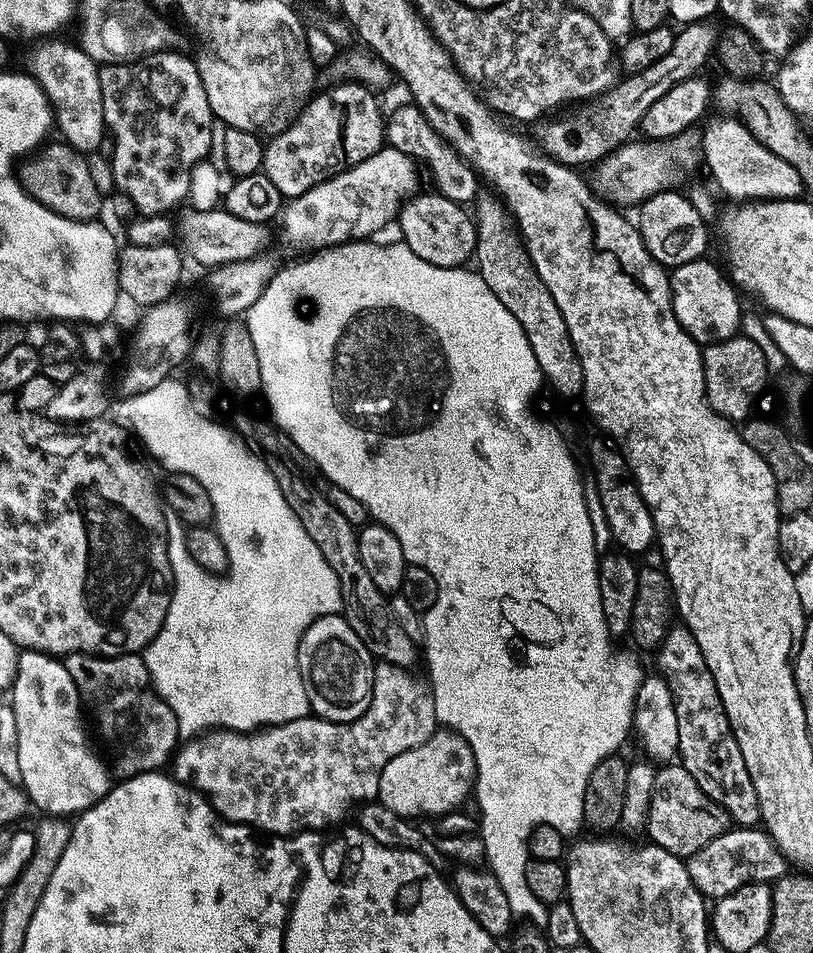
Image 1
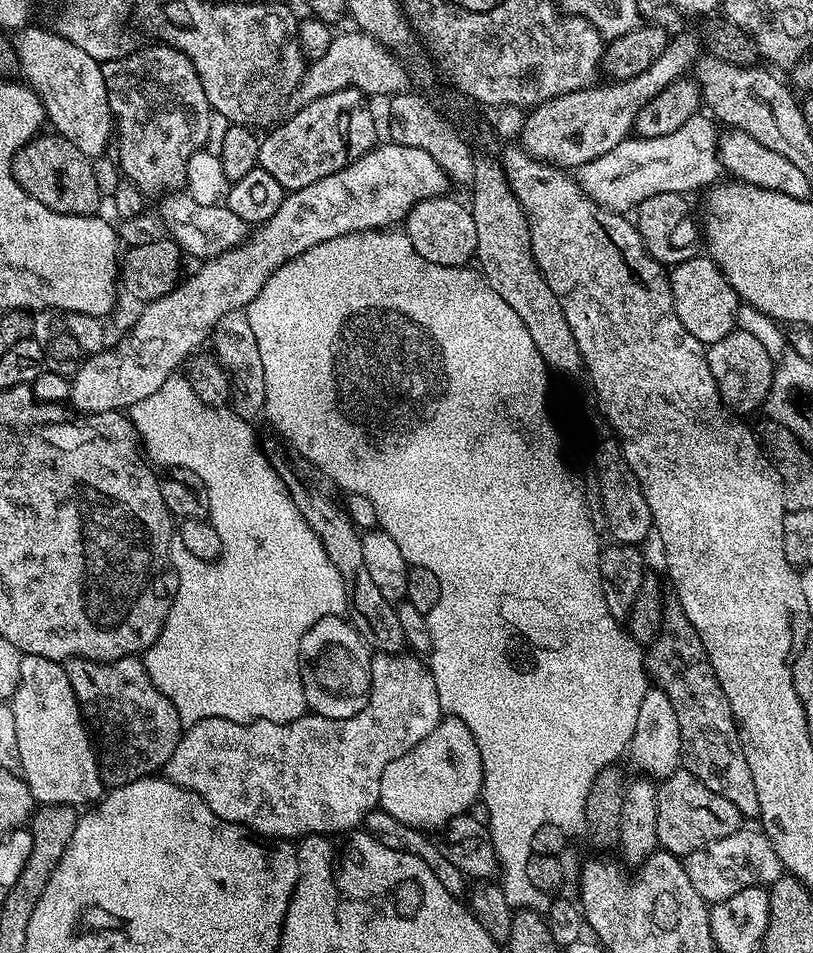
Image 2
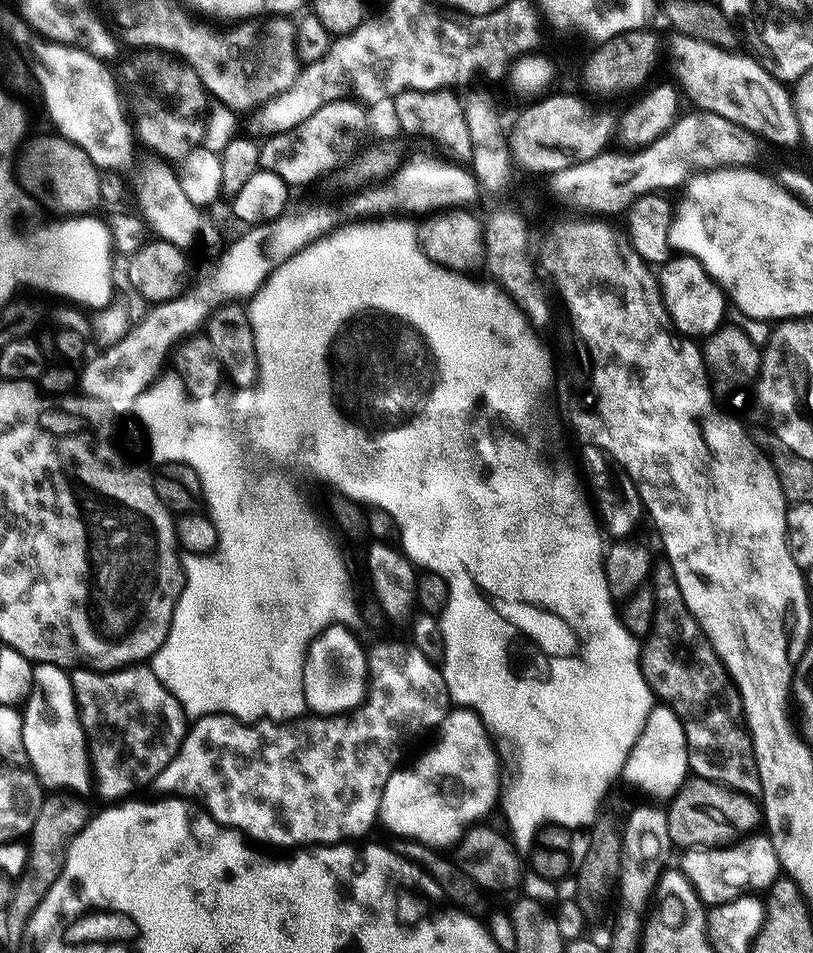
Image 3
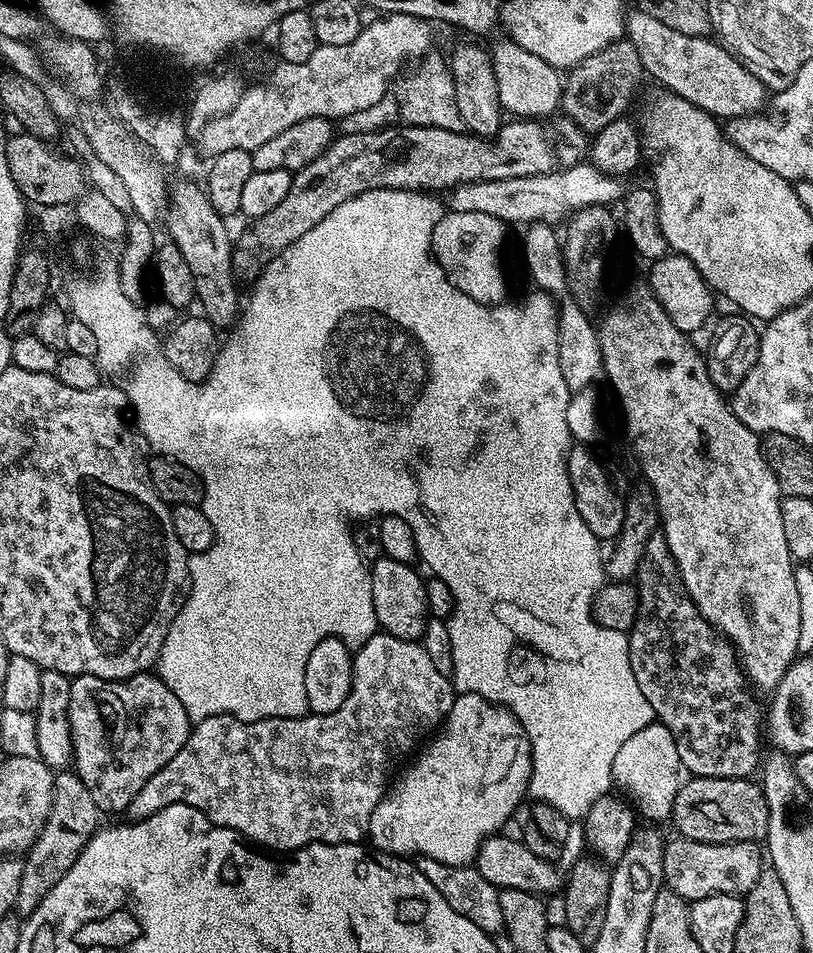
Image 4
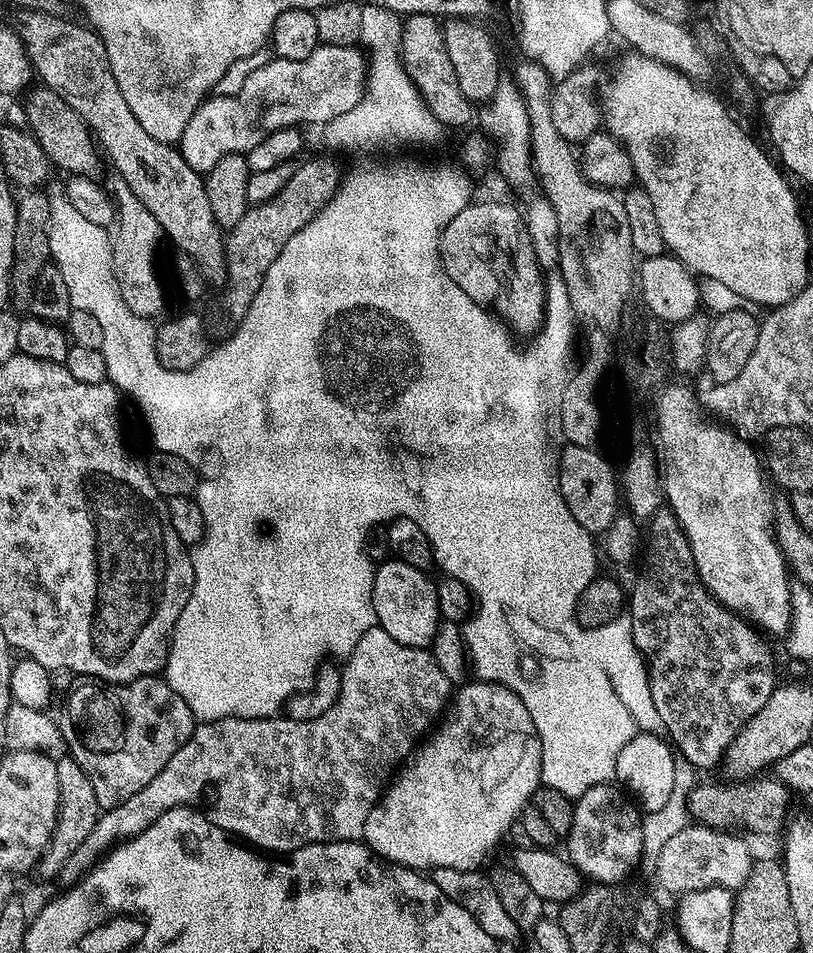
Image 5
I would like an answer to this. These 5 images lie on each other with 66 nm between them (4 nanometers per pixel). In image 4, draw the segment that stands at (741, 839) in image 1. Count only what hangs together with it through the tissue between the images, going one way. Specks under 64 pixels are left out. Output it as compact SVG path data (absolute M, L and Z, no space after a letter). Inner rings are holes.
M675 838L676 840L669 839L664 845L664 883L671 891L677 892L677 894L689 902L693 900L701 900L707 896L713 896L714 894L730 894L731 896L740 896L741 894L747 894L747 892L753 888L758 882L760 873L762 871L762 865L760 865L760 856L762 860L762 852L760 852L755 843L749 842L746 844L711 844L710 842L698 842L697 840L686 840L683 838Z

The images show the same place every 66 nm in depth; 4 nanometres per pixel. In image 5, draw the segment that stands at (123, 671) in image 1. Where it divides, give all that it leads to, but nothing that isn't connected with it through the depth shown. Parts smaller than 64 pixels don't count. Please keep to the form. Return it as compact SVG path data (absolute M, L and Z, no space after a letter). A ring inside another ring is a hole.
M159 675L143 676L129 684L106 684L103 682L80 682L80 685L68 696L64 704L64 713L58 716L60 732L64 736L68 755L75 758L78 766L86 770L90 786L94 786L94 798L102 810L122 806L126 798L131 798L142 790L142 786L162 774L162 766L182 750L182 746L195 730L197 721L190 706L174 694L168 681Z

